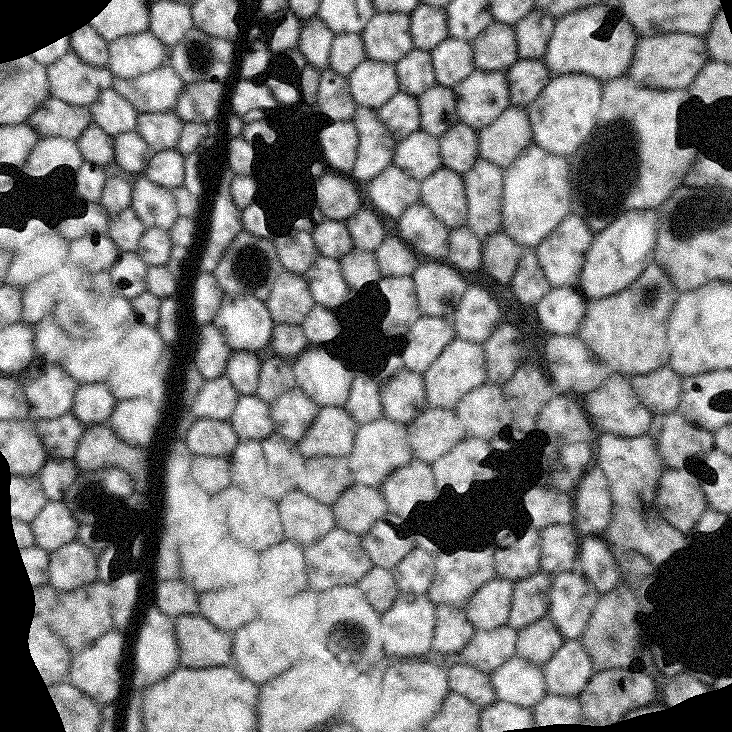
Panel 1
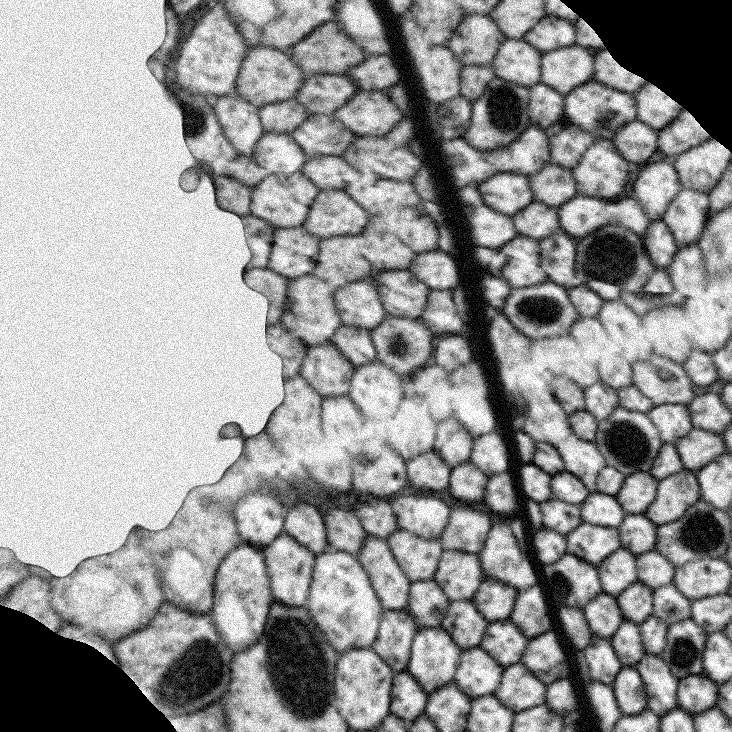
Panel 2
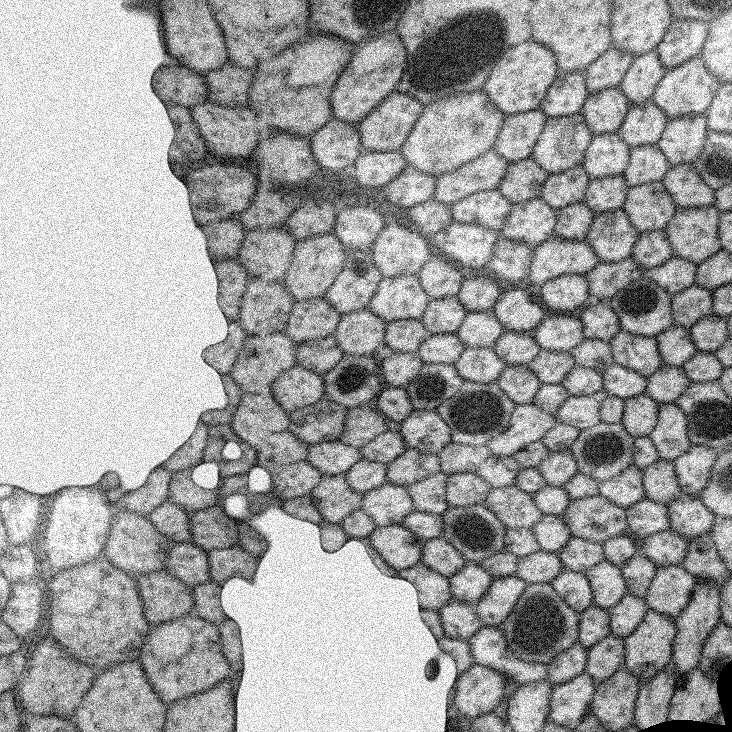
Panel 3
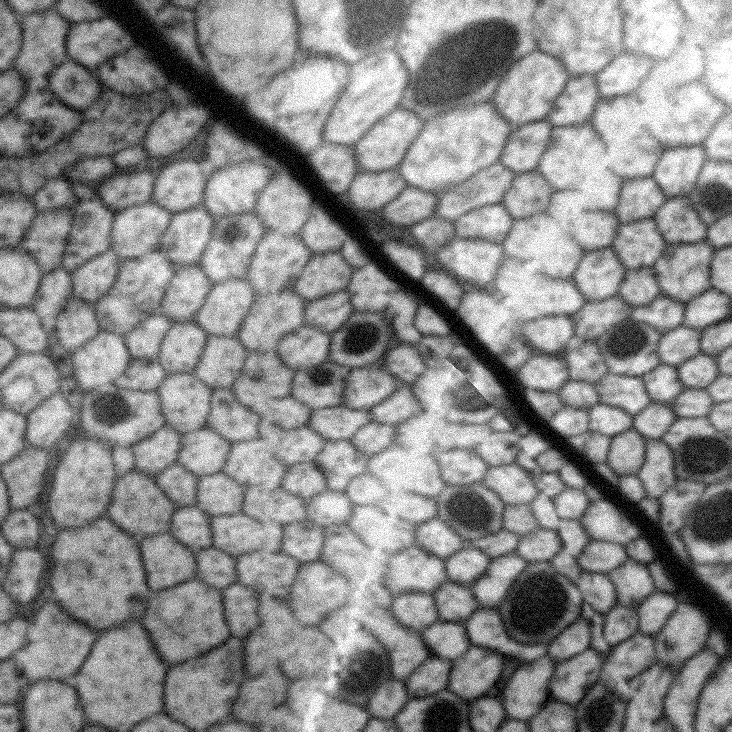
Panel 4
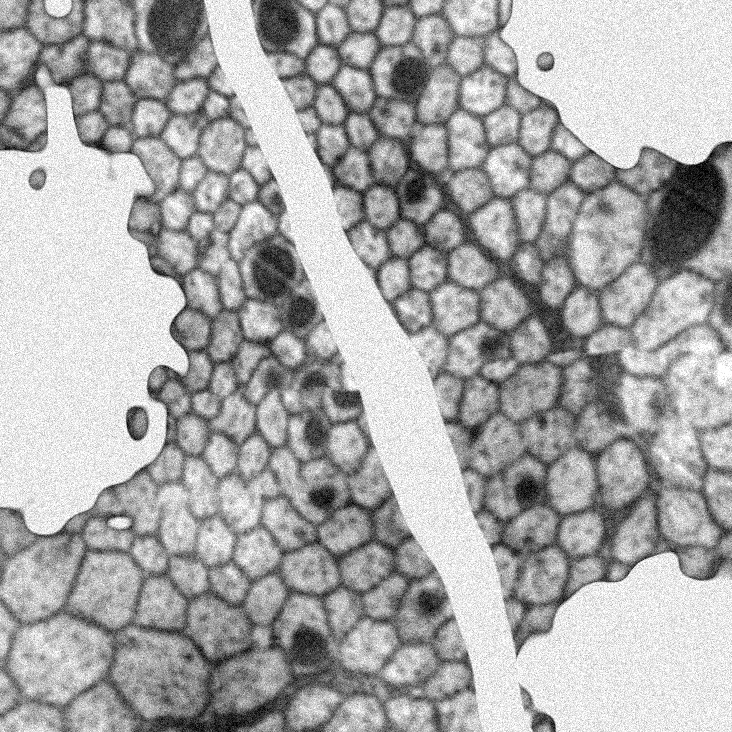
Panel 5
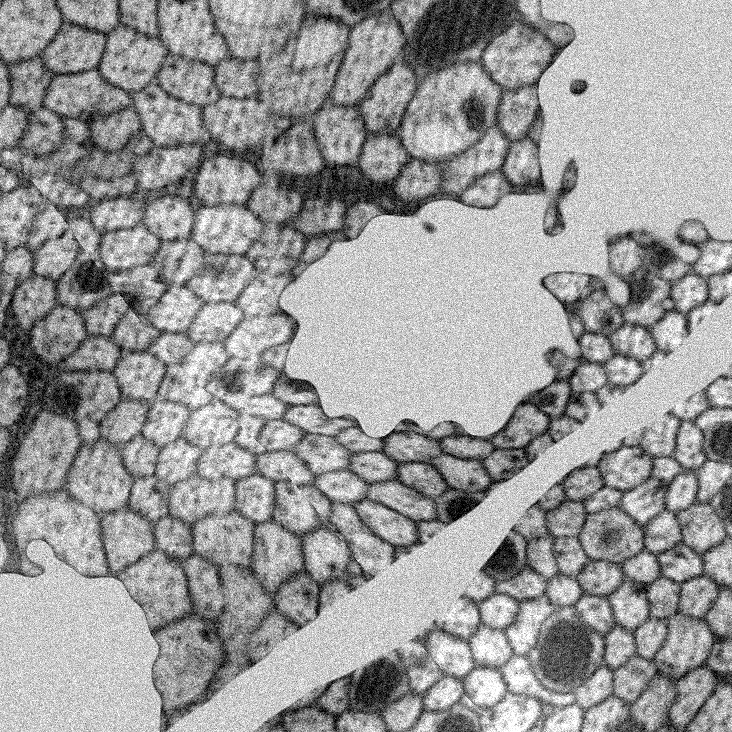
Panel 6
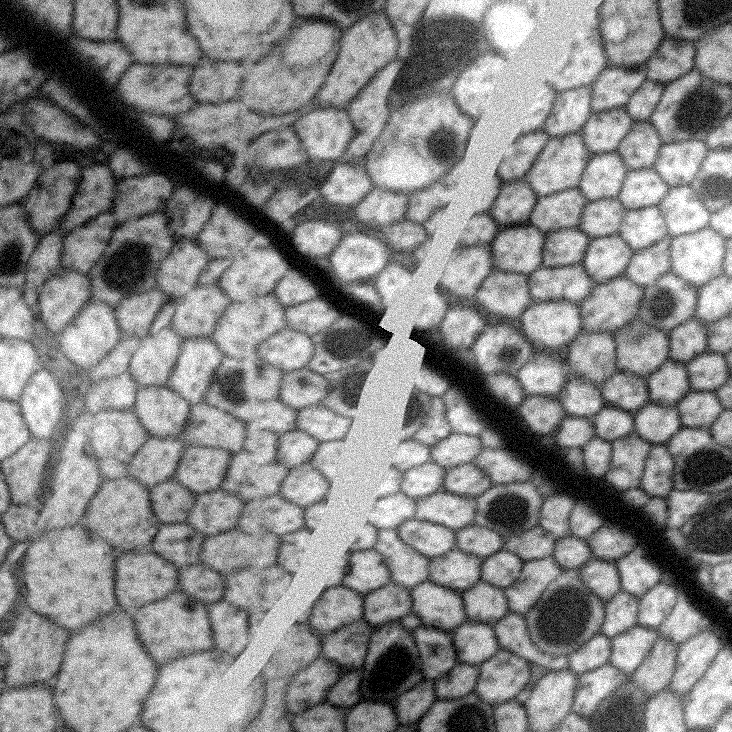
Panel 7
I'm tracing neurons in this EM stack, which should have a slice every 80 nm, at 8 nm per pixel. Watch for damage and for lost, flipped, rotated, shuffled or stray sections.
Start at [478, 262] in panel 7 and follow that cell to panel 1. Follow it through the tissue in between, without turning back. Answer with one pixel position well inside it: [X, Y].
[418, 226]

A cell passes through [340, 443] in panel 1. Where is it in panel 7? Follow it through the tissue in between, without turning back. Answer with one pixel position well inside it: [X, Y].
[288, 350]

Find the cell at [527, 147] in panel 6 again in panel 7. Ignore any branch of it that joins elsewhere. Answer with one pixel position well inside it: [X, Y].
[513, 208]

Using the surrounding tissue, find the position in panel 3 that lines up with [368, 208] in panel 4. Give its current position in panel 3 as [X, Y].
[373, 185]

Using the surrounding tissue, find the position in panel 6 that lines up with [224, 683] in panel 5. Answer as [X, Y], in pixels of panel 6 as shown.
[46, 488]

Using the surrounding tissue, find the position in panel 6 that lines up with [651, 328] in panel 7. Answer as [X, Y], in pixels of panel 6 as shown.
[653, 279]

